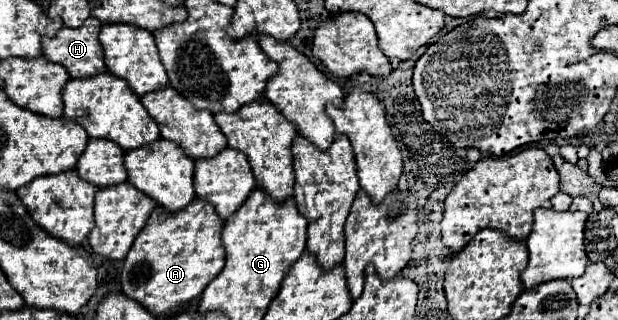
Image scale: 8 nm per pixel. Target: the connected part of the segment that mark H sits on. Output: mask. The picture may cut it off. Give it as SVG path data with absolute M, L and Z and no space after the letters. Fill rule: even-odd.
M95 17L77 29L63 27L55 37L43 39L43 53L49 61L63 65L73 79L99 75L105 71L99 31L101 23Z

